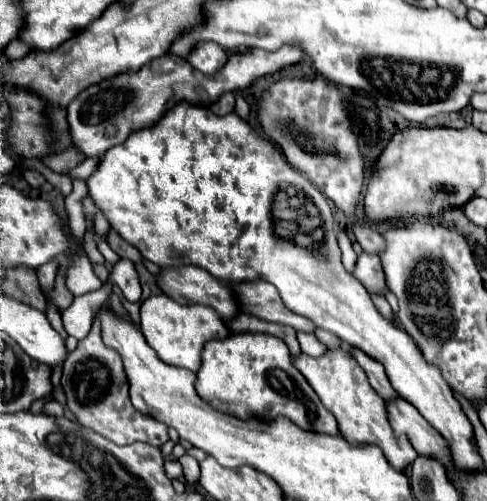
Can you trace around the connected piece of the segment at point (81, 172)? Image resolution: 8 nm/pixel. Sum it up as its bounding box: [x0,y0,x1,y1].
[66,159,98,179]

